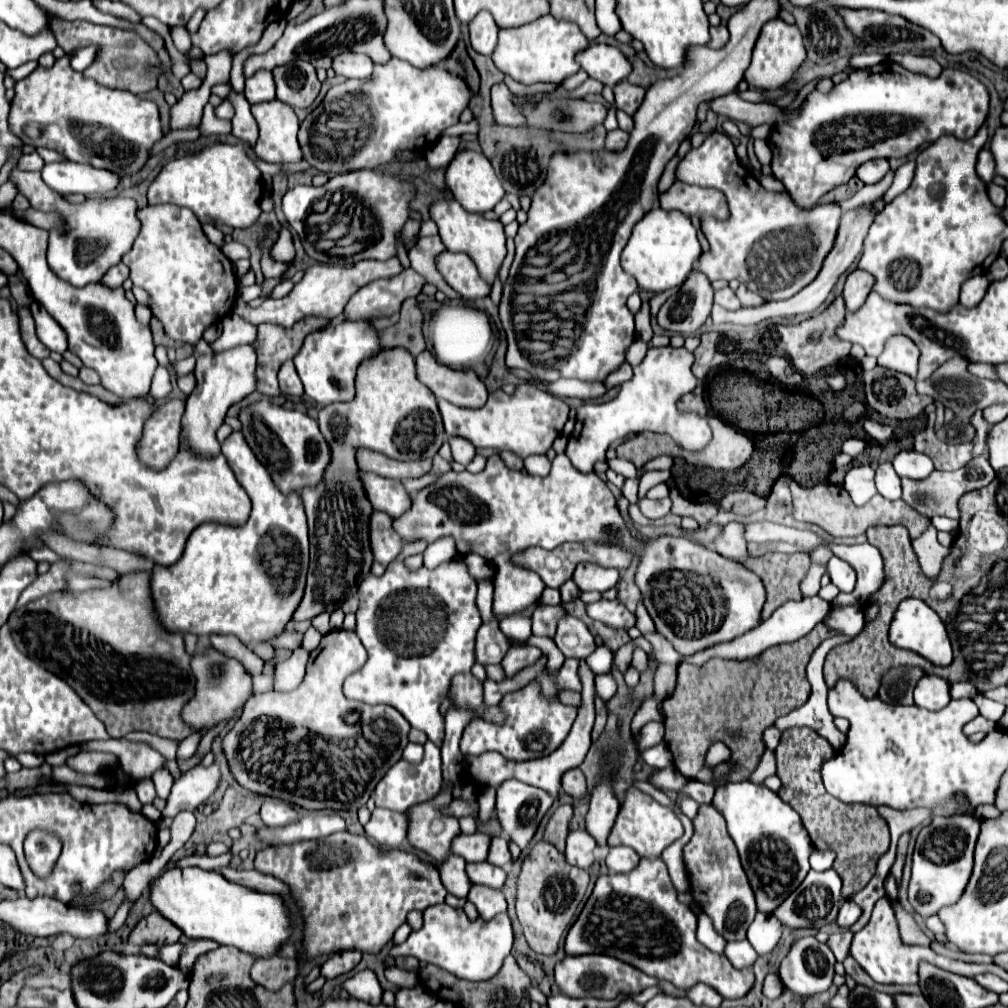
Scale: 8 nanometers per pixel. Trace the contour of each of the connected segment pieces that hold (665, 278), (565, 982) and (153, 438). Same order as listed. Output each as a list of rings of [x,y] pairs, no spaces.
[[[654,208],[634,226],[630,240],[622,250],[622,268],[638,280],[638,286],[642,290],[660,294],[664,290],[680,286],[686,280],[700,256],[700,250],[698,230],[688,216],[678,210],[666,212],[662,208]]]
[[[584,954],[584,956],[566,956],[564,960],[556,962],[554,966],[554,980],[558,988],[572,998],[604,998],[614,1000],[618,994],[638,994],[648,986],[656,986],[658,980],[652,976],[646,976],[644,972],[632,968],[630,964],[616,960],[606,954]]]
[[[168,398],[164,404],[158,406],[158,412],[146,420],[142,438],[136,444],[136,454],[142,464],[150,468],[166,468],[168,462],[180,450],[178,446],[178,432],[180,432],[180,418],[184,414],[184,400],[182,398]]]

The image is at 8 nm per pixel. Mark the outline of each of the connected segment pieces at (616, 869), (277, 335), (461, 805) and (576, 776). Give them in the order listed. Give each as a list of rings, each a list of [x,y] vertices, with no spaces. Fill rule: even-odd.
[[[612,846],[606,856],[606,866],[610,874],[630,872],[636,868],[638,862],[640,862],[640,856],[628,846]]]
[[[304,318],[300,322],[296,322],[292,328],[282,328],[282,326],[272,326],[272,324],[262,324],[258,328],[258,336],[256,336],[256,342],[252,344],[256,348],[256,356],[258,356],[258,362],[256,362],[256,392],[260,394],[266,394],[266,396],[278,396],[280,390],[278,390],[278,380],[276,380],[276,374],[280,370],[280,366],[286,362],[286,360],[292,360],[298,350],[302,348],[304,344],[304,338],[320,328],[326,326],[328,320],[324,318]]]
[[[454,798],[454,800],[452,800],[452,804],[450,804],[444,812],[446,812],[446,814],[450,814],[450,816],[456,816],[456,818],[466,816],[466,814],[476,816],[476,814],[478,814],[478,804],[466,804],[464,800]]]
[[[572,768],[572,770],[564,772],[560,784],[562,784],[562,790],[566,794],[570,794],[572,798],[580,798],[586,794],[586,778],[580,768]]]

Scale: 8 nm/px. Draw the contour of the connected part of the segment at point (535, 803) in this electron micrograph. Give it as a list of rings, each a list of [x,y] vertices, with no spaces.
[[[506,780],[496,794],[496,816],[502,830],[524,850],[542,816],[552,806],[552,796],[518,780]]]

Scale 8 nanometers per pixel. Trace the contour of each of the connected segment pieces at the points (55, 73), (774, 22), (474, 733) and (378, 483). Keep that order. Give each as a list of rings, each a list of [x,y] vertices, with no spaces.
[[[74,52],[64,54],[62,58],[56,58],[52,68],[38,66],[32,74],[18,80],[14,86],[14,100],[10,108],[8,126],[10,130],[20,136],[24,144],[32,146],[44,146],[50,150],[56,150],[64,154],[72,162],[88,162],[96,168],[108,168],[120,174],[132,174],[138,172],[144,162],[148,160],[148,150],[156,140],[162,138],[162,126],[158,118],[158,106],[150,100],[138,98],[124,90],[112,90],[106,86],[96,84],[94,80],[84,78],[80,72],[72,70],[70,58]]]
[[[772,18],[764,24],[764,28],[758,36],[758,42],[756,42],[754,54],[752,54],[752,64],[748,66],[744,80],[758,90],[776,90],[792,80],[792,76],[796,74],[796,70],[800,68],[800,64],[804,60],[806,60],[806,48],[804,48],[804,40],[800,36],[798,26],[786,24],[780,18]]]
[[[528,684],[522,690],[510,692],[500,700],[498,708],[504,712],[504,724],[492,724],[490,720],[472,720],[468,728],[464,728],[464,736],[460,740],[462,754],[482,754],[496,750],[508,760],[534,760],[552,754],[568,736],[572,722],[576,718],[576,708],[564,706],[560,700],[546,702],[538,694],[536,684]]]
[[[360,470],[360,476],[364,476],[366,498],[370,500],[374,510],[382,510],[388,516],[398,518],[410,508],[410,494],[398,480],[382,478],[364,470]]]

